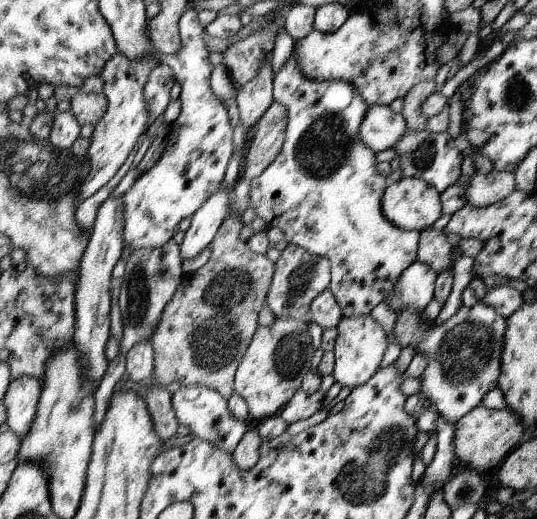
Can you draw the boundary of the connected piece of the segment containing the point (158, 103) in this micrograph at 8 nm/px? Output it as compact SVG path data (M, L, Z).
M157 65L149 73L147 83L143 87L143 95L145 95L145 103L147 103L147 111L149 111L149 121L147 127L151 125L161 113L164 113L170 103L170 92L175 85L173 71L166 65Z

